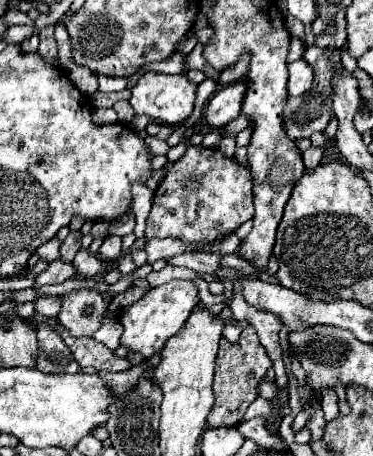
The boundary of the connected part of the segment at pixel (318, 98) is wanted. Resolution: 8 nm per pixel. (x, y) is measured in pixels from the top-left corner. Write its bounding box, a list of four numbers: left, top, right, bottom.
[284,45,342,139]

